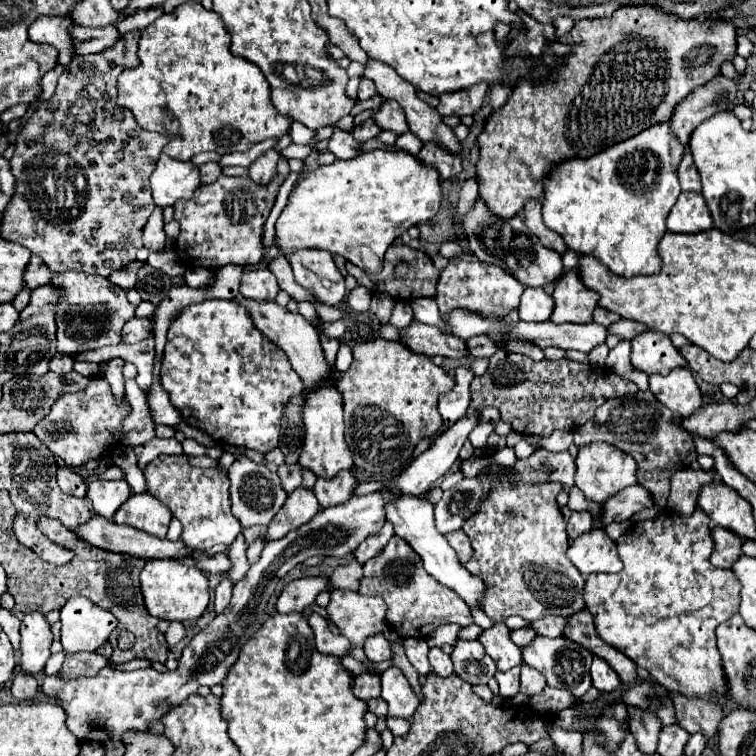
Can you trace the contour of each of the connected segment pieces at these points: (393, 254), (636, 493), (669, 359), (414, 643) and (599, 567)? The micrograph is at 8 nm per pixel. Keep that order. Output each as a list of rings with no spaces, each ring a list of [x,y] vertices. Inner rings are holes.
[[[392,245],[392,247],[388,247],[386,257],[384,257],[384,269],[382,269],[382,273],[378,273],[378,275],[364,273],[362,269],[358,269],[358,267],[352,265],[352,263],[346,263],[346,271],[348,271],[350,275],[354,275],[356,281],[358,281],[360,285],[368,287],[372,293],[386,291],[386,293],[390,293],[394,299],[400,299],[400,301],[412,301],[412,299],[416,299],[416,297],[434,297],[434,295],[436,295],[438,275],[440,275],[440,271],[434,267],[432,259],[430,259],[424,251],[412,249],[412,247],[408,247],[408,245]],[[398,261],[408,261],[408,263],[410,263],[410,273],[408,273],[406,277],[402,277],[402,279],[398,279],[398,277],[394,275],[394,265],[396,265]]]
[[[638,483],[632,487],[626,487],[624,491],[618,491],[614,497],[610,497],[602,507],[602,523],[608,525],[612,521],[626,521],[634,513],[638,513],[644,507],[656,505],[656,499],[646,491],[646,487],[640,487]]]
[[[644,331],[632,339],[632,365],[648,375],[668,375],[676,367],[688,367],[668,335]]]
[[[404,639],[404,649],[406,649],[406,657],[414,665],[414,669],[422,675],[428,675],[430,673],[428,643],[424,639]]]
[[[592,529],[574,539],[568,547],[568,559],[588,577],[590,573],[618,573],[622,561],[616,553],[616,543],[604,529]]]

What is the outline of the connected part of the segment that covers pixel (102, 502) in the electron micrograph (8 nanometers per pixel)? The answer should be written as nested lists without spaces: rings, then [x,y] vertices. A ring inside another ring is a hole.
[[[94,479],[88,483],[88,499],[92,501],[94,511],[106,519],[112,519],[112,515],[130,495],[132,489],[128,487],[128,483],[124,483],[124,479],[118,481]]]

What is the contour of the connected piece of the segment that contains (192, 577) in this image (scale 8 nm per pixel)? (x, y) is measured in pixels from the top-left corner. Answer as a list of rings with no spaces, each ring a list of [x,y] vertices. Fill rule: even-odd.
[[[176,559],[148,561],[140,573],[140,587],[148,613],[166,621],[194,621],[202,617],[210,601],[206,575],[198,567],[186,565]]]

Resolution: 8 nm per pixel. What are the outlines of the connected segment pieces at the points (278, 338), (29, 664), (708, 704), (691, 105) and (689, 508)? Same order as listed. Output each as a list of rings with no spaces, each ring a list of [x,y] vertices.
[[[240,293],[232,301],[246,307],[252,321],[254,321],[254,327],[260,329],[270,341],[274,341],[288,355],[292,367],[302,377],[304,387],[316,387],[320,383],[320,379],[324,381],[324,379],[328,379],[332,375],[332,367],[324,361],[318,331],[300,313],[290,313],[286,307],[280,307],[276,301],[272,301],[272,303],[256,303],[254,299],[244,299],[244,295],[240,295]]]
[[[28,613],[20,627],[20,667],[24,673],[38,675],[50,657],[52,631],[42,613]]]
[[[674,693],[672,701],[678,725],[682,725],[688,733],[702,731],[704,737],[712,737],[716,733],[718,723],[724,717],[722,705],[708,699],[688,699],[680,693]]]
[[[738,73],[736,79],[728,79],[724,75],[716,75],[716,79],[708,81],[704,87],[694,89],[680,105],[676,105],[672,115],[672,131],[674,135],[688,145],[692,131],[708,117],[718,111],[730,109],[736,101],[740,83],[744,75]]]
[[[690,467],[680,469],[672,475],[672,489],[668,495],[668,511],[672,515],[692,515],[694,511],[694,501],[696,501],[696,491],[700,491],[700,485],[710,483],[714,479],[706,471],[694,471]]]

